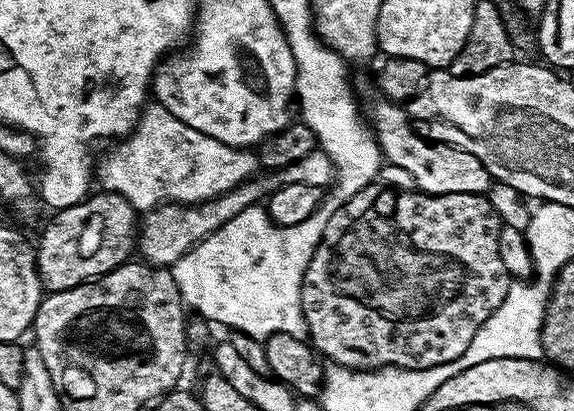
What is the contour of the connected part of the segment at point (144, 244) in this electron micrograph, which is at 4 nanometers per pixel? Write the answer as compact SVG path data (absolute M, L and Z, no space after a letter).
M318 147L310 151L310 155L298 159L298 163L290 163L290 167L275 171L264 171L245 181L243 185L223 193L212 201L202 201L199 205L178 205L169 203L160 205L157 209L145 212L138 225L138 253L147 264L161 267L171 267L186 251L190 251L200 241L205 241L218 227L222 227L234 215L246 211L246 207L259 205L271 197L272 192L290 183L306 183L309 187L327 190L333 184L336 168L330 159Z

